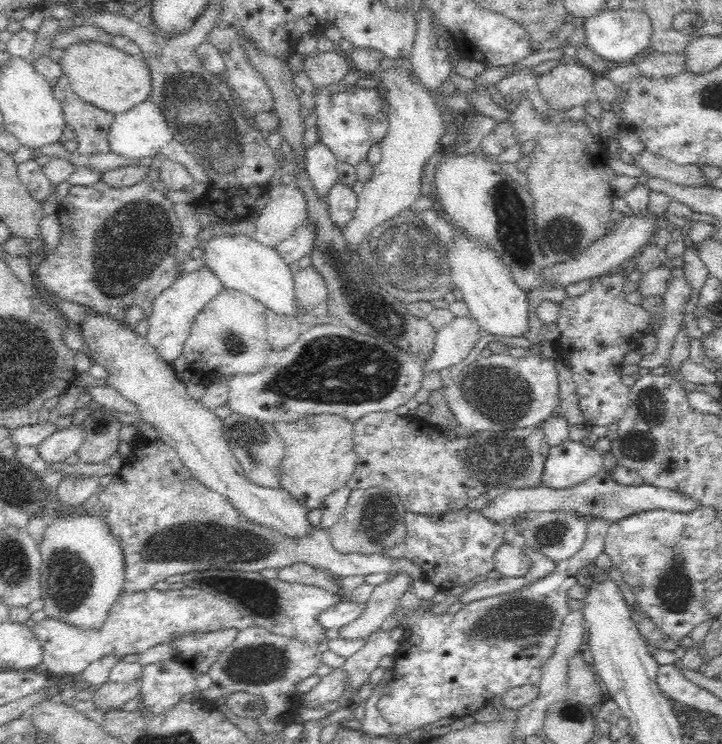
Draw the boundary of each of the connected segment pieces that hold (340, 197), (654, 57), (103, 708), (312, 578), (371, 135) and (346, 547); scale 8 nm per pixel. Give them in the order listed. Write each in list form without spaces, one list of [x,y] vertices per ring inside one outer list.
[[[336,182],[327,192],[326,205],[330,220],[336,227],[343,228],[352,220],[354,210],[356,210],[357,194],[352,191],[352,187]]]
[[[648,52],[637,61],[638,75],[646,78],[666,78],[682,73],[685,63],[683,54]]]
[[[140,679],[130,684],[118,684],[108,680],[90,696],[90,700],[104,716],[113,711],[122,711],[120,706],[140,695],[140,684]]]
[[[292,563],[290,566],[285,566],[281,570],[278,570],[277,580],[290,584],[298,583],[307,586],[316,586],[334,594],[339,594],[341,590],[328,577],[328,572],[324,572],[324,570],[306,563]]]
[[[344,80],[316,89],[316,126],[319,142],[335,154],[337,163],[345,162],[356,167],[368,159],[368,152],[374,144],[379,144],[388,135],[389,121],[383,90],[348,86]]]
[[[382,488],[352,490],[342,516],[327,529],[332,548],[340,554],[382,553],[382,548],[396,546],[404,540],[404,516],[407,513],[396,493]]]

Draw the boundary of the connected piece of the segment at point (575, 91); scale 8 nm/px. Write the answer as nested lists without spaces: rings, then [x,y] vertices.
[[[569,60],[551,64],[547,73],[540,75],[536,90],[550,108],[565,111],[594,100],[594,82],[598,75]]]

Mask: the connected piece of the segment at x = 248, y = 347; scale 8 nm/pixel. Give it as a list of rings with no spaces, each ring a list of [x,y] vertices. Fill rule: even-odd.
[[[223,288],[194,318],[182,356],[190,370],[202,370],[206,392],[199,401],[208,410],[214,411],[227,404],[229,389],[226,382],[230,375],[254,374],[265,365],[271,350],[267,339],[266,311],[266,306],[258,299],[238,290]],[[222,376],[226,378],[223,383]]]

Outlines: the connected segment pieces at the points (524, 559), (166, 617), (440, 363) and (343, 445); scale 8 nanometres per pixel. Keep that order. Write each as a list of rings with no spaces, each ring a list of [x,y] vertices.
[[[503,542],[494,554],[495,570],[503,578],[526,577],[529,574],[529,558],[520,548],[520,543]]]
[[[186,587],[166,592],[151,589],[133,594],[122,590],[100,631],[86,631],[56,619],[36,622],[32,630],[43,651],[42,666],[47,668],[49,674],[78,677],[90,664],[110,654],[126,659],[127,655],[138,655],[154,646],[169,644],[170,640],[174,642],[174,638],[190,632],[204,634],[227,629],[242,632],[252,626],[253,621],[240,614],[226,600],[204,589]]]
[[[470,316],[457,317],[448,326],[436,332],[435,345],[425,364],[427,373],[440,372],[462,362],[481,337],[480,325]]]
[[[304,416],[298,420],[298,424],[274,424],[276,432],[284,444],[284,457],[279,466],[280,486],[289,492],[296,502],[299,502],[308,510],[316,510],[328,494],[332,494],[339,488],[346,487],[357,462],[357,456],[353,449],[353,423],[338,418],[338,416]]]

